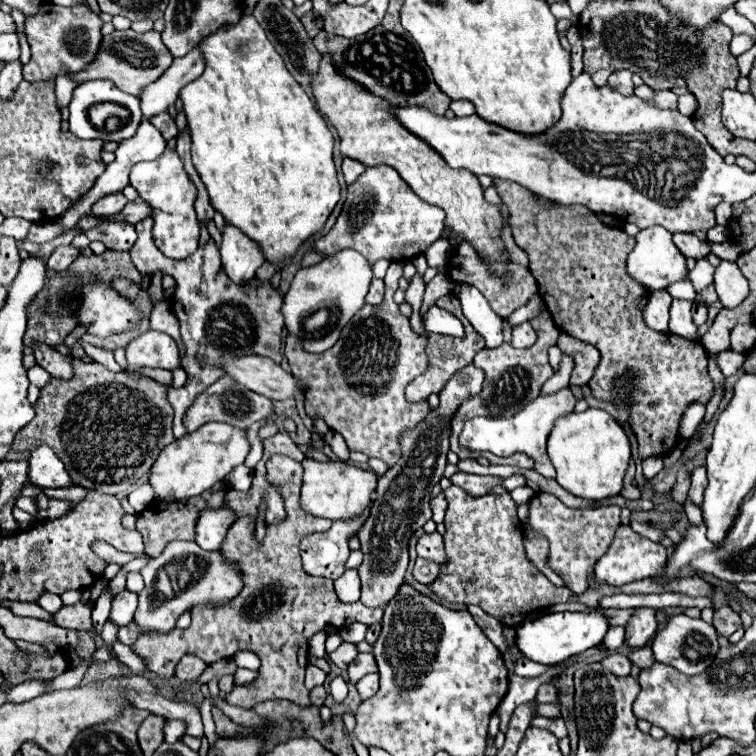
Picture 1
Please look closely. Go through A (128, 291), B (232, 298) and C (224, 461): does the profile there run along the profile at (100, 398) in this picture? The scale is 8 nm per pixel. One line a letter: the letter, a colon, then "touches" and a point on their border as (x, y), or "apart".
A: apart
B: touches (173, 412)
C: touches (157, 456)

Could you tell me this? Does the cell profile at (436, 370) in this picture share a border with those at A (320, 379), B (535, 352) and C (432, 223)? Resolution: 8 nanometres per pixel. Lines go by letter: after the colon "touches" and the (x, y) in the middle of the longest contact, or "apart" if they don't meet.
A: touches (419, 375)
B: touches (477, 353)
C: apart

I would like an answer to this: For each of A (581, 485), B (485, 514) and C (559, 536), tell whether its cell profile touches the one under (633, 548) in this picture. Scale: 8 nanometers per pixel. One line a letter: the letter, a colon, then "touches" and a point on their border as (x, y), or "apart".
A: apart
B: touches (610, 584)
C: touches (605, 551)

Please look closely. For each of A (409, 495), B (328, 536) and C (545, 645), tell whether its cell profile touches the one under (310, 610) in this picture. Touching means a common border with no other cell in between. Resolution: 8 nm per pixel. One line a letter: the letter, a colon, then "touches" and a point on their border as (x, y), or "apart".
A: touches (370, 606)
B: touches (302, 560)
C: apart

